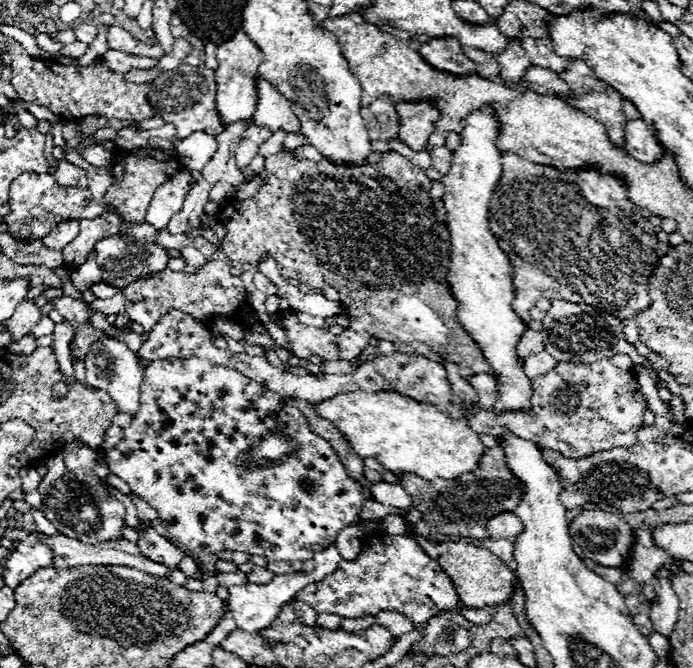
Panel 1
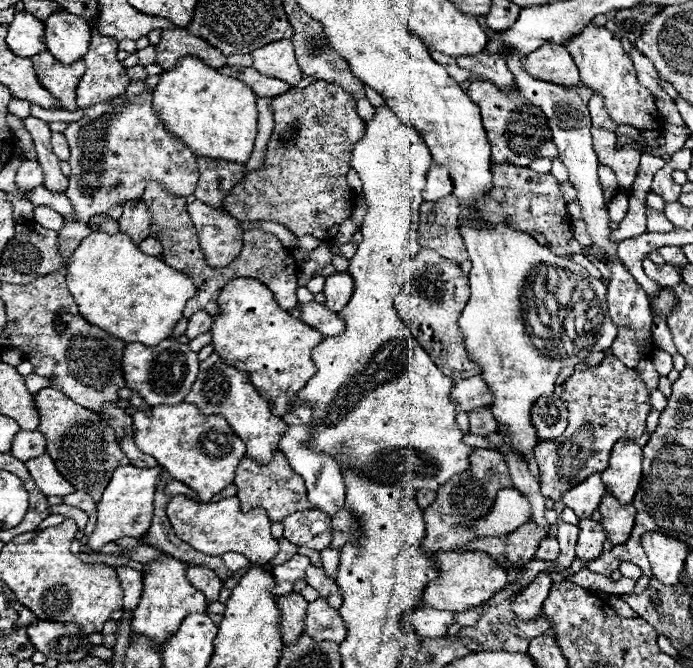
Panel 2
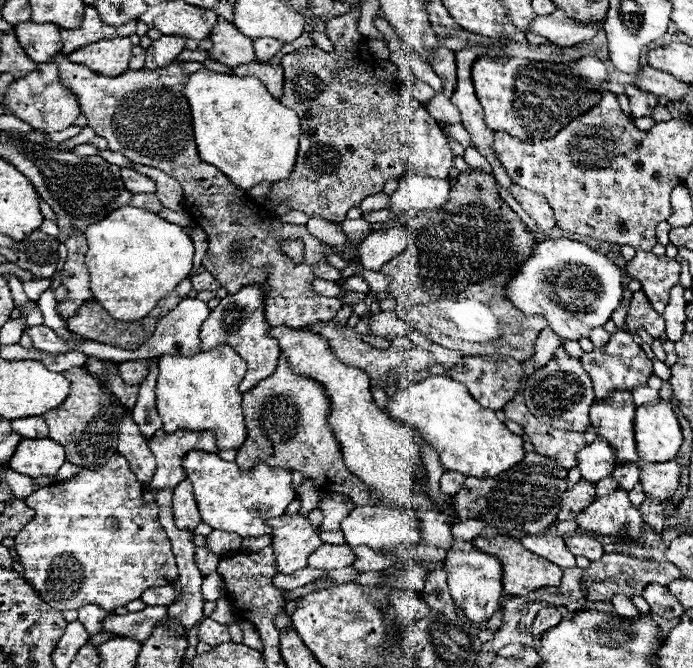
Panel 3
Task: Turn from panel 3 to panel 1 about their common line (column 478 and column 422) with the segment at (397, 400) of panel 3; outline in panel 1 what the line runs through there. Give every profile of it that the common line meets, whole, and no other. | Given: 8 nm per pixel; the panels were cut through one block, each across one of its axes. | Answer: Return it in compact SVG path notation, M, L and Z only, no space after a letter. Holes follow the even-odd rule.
M348 392L328 398L326 402L314 404L314 412L326 418L328 422L332 422L360 458L374 458L388 472L414 472L426 480L436 480L436 478L454 480L466 472L474 472L478 468L480 456L486 450L478 434L470 430L466 420L448 420L434 406L418 404L416 400L402 398L396 392L378 392L378 394Z

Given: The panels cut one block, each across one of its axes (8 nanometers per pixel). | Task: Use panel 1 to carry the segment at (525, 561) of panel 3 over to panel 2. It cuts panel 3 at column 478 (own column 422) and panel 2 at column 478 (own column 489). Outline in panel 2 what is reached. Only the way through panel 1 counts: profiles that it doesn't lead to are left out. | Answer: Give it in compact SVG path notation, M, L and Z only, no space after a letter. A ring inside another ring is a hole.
M448 550L448 552L438 552L436 562L440 562L440 578L436 582L428 584L428 590L422 594L422 608L444 608L452 612L466 612L470 608L482 606L488 602L494 594L498 594L504 586L508 586L514 576L510 570L502 568L496 560L492 560L490 554L486 552L458 552L458 550Z

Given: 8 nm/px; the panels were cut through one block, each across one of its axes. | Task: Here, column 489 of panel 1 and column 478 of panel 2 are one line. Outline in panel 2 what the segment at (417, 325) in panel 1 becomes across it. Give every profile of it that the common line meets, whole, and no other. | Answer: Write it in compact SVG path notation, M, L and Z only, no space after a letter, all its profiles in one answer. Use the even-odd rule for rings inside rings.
M422 248L412 258L410 272L412 276L408 284L394 298L394 308L410 328L412 336L420 342L420 346L430 354L430 358L448 378L462 380L482 374L482 368L472 358L468 358L464 336L458 326L458 318L470 298L468 276L458 264L454 264L448 258L442 258L430 248Z

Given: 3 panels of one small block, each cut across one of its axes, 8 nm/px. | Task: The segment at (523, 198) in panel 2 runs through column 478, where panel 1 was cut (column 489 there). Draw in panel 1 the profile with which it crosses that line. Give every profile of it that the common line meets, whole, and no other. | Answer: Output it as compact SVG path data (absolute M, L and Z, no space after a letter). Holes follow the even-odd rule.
M514 152L502 154L502 178L490 198L490 230L514 266L514 310L530 322L528 310L544 296L568 302L586 302L588 306L616 314L622 322L650 306L648 280L662 256L668 254L668 234L662 230L662 218L636 206L628 198L628 184L616 174L602 174L598 168L564 172L554 166L530 164Z

